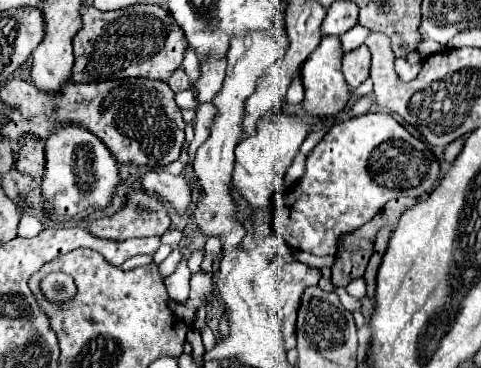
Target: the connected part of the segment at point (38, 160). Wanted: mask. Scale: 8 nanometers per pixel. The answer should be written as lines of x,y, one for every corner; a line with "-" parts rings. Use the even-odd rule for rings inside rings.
24,133
24,137
18,139
18,151
16,151
16,169
20,173
30,175
32,179
42,179
44,175
44,143
40,137

